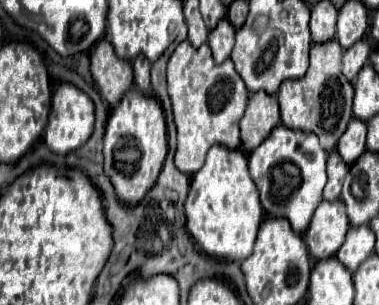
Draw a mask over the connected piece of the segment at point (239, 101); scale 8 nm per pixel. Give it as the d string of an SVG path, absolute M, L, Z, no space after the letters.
M188 39L178 43L168 61L168 93L178 127L176 167L180 171L194 175L202 167L208 149L216 143L230 149L240 147L238 123L248 105L248 89L244 89L244 81L236 77L230 59L218 65L212 61L208 43L200 47L194 47Z

